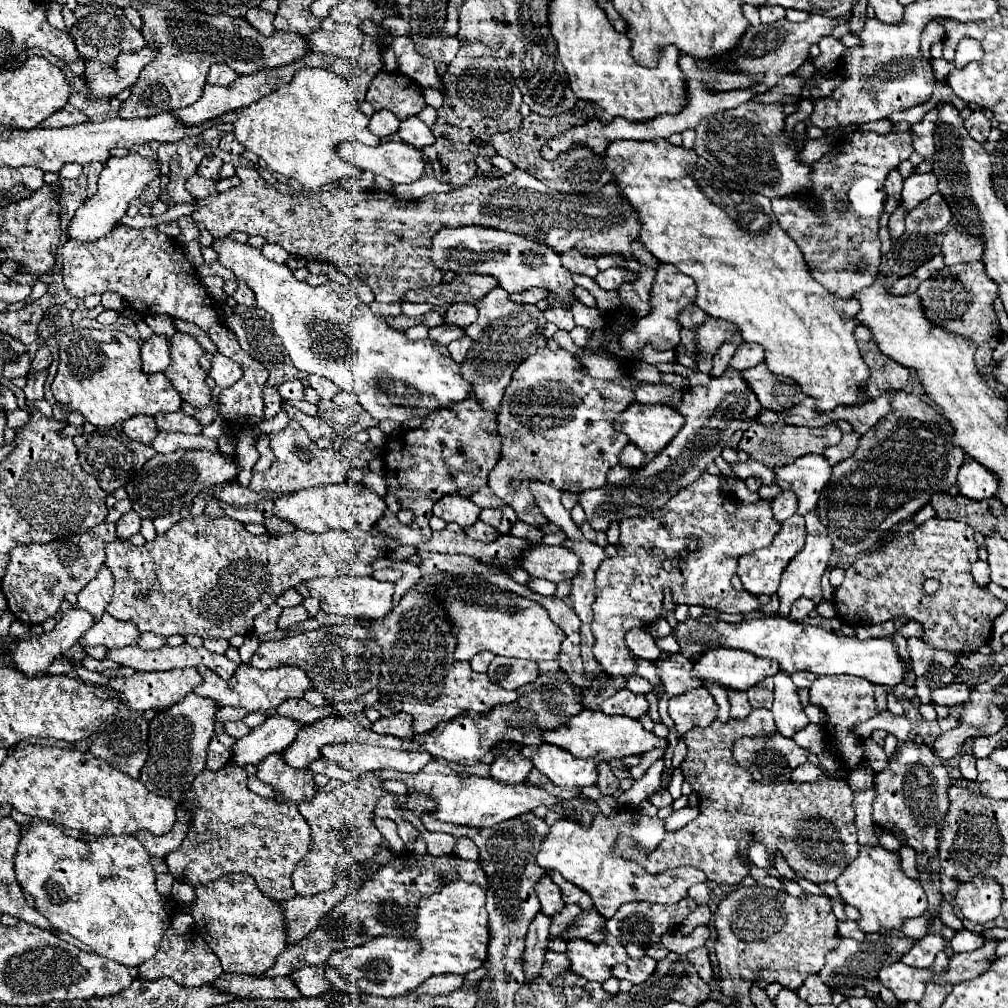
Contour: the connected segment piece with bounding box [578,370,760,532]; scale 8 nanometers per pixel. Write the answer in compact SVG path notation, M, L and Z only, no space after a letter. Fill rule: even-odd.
M726 370L720 378L712 378L706 386L694 386L692 394L688 388L680 400L678 412L684 416L686 424L676 434L676 438L672 438L672 442L646 466L642 466L636 474L622 480L620 484L606 484L596 490L584 490L578 496L578 502L586 512L586 520L592 530L606 532L610 524L620 522L622 516L640 516L662 508L678 490L692 484L704 472L704 468L714 462L718 454L722 454L732 434L742 428L744 422L750 422L758 416L760 402L738 372Z

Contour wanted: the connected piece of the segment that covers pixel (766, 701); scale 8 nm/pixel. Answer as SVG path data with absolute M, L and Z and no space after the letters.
M766 678L760 684L752 686L752 690L746 692L752 708L772 708L772 688L774 688L772 678Z

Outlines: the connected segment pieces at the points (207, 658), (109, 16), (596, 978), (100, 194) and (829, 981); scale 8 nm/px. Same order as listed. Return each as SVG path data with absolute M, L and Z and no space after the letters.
M182 644L182 646L162 646L158 650L144 650L140 646L128 646L128 648L118 648L118 650L110 650L106 654L108 660L114 660L122 666L128 666L132 670L138 672L158 672L158 670L174 670L174 668L196 668L196 666L206 666L210 670L214 670L220 678L228 680L232 678L232 674L236 672L236 664L232 660L228 660L226 656L214 654L210 650L202 648L194 648L190 644Z
M92 2L88 6L78 6L74 16L76 16L76 24L72 26L70 34L72 34L72 40L78 48L78 52L84 58L96 58L96 60L102 60L112 66L120 52L136 52L136 50L144 48L144 44L146 44L144 36L130 24L130 20L124 16L122 8Z
M608 932L604 934L604 940L600 944L592 944L586 940L570 940L566 956L574 974L580 974L582 978L598 984L604 984L612 976L614 964L628 960L624 946Z
M128 152L126 156L120 156L120 158L110 158L100 174L98 192L76 210L68 226L68 238L76 238L84 242L84 240L96 240L108 234L108 230L112 230L118 224L118 220L126 214L128 202L134 198L140 198L148 188L148 184L158 176L158 172L160 172L160 166L154 158L148 158L136 152Z
M880 936L878 942L870 942L868 938L864 942L840 938L840 944L832 952L826 954L826 964L818 972L818 976L830 990L846 990L846 988L864 986L864 980L874 980L876 974L880 972L880 966L900 960L900 956L906 954L912 948L912 944L914 940L906 936Z

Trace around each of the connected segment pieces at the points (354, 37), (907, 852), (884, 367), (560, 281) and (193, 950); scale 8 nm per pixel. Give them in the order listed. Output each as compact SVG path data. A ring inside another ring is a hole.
M324 18L312 34L304 36L310 52L326 52L340 58L358 58L364 34L360 28L350 24L336 24L332 18Z
M901 845L900 856L904 873L913 879L919 880L919 872L916 868L916 852L908 845Z
M858 324L854 330L854 336L864 362L870 366L870 380L868 380L866 394L870 398L878 398L890 390L902 390L910 378L908 368L884 356L872 338L872 332L866 326Z
M482 226L464 228L442 228L432 240L432 262L442 270L452 270L456 274L488 274L498 280L498 286L508 294L524 292L540 286L554 294L558 302L570 306L574 302L574 280L568 270L562 268L560 256L548 246L528 240L520 234L510 234L502 230L486 230Z
M168 928L164 932L160 950L148 962L140 964L138 970L140 970L140 978L158 980L162 976L168 976L182 986L202 986L202 984L216 980L222 974L220 960L216 958L216 954L210 950L210 946L204 942L204 938L200 934L196 934L196 932L176 934L174 928Z

